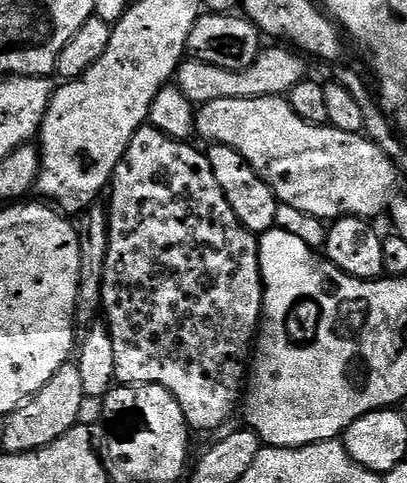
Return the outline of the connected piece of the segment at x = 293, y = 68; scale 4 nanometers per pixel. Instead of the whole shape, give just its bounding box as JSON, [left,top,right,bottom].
[176,46,307,106]

